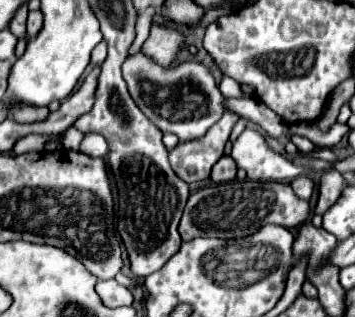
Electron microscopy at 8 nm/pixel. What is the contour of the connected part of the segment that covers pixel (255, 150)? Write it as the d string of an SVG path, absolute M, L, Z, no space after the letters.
M247 128L239 138L235 148L231 150L231 158L239 168L247 172L249 180L275 180L275 182L291 182L301 174L313 172L309 166L299 166L285 160L277 150L267 144L267 138Z

